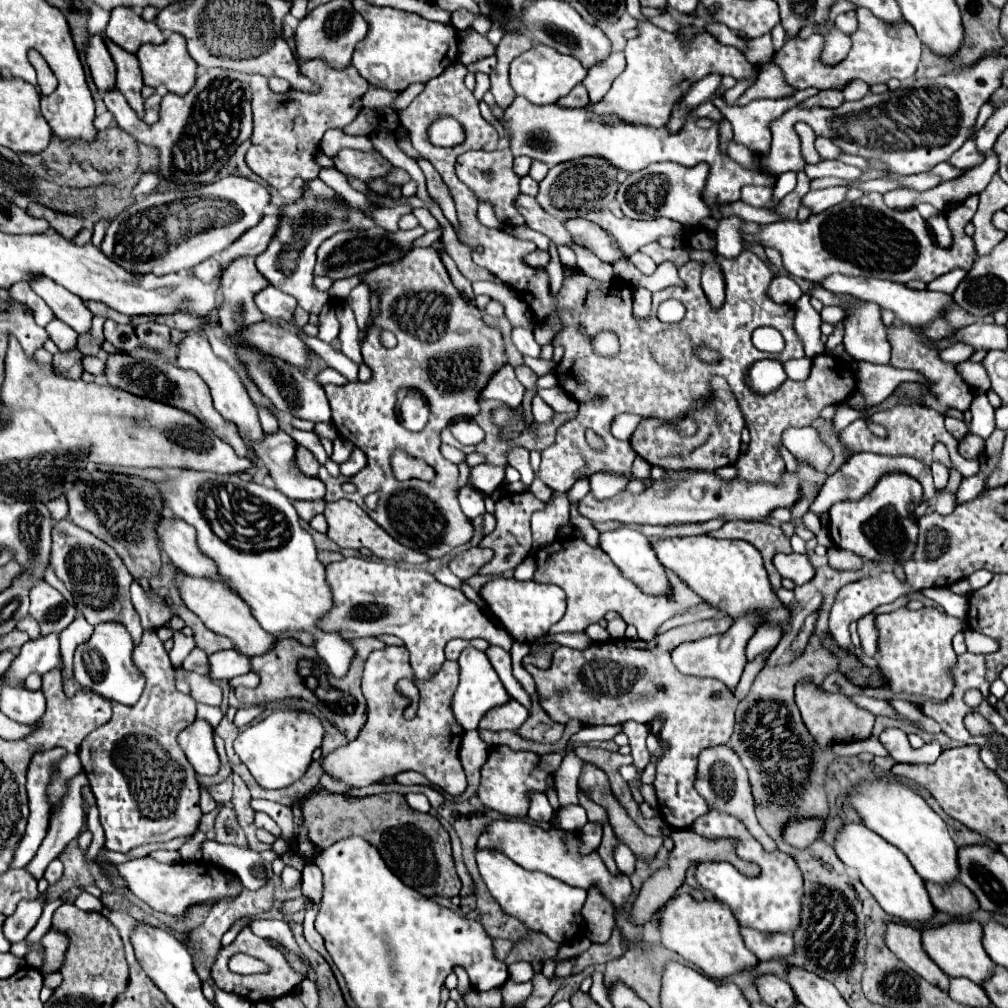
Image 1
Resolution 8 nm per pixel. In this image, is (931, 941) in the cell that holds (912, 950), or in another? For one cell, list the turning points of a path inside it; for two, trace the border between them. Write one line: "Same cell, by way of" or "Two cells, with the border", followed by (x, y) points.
Two cells, with the border (921, 928), (921, 943), (924, 952), (949, 977)

